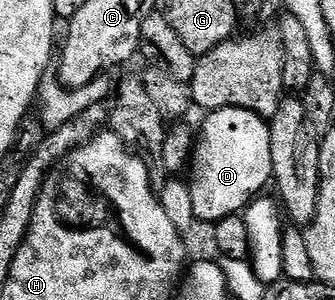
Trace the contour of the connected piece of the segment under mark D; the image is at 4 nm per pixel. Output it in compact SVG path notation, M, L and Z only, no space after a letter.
M223 107L217 111L207 112L203 116L204 128L198 131L194 150L190 160L190 201L194 201L194 213L202 224L214 225L222 217L241 214L253 200L259 196L264 186L269 186L272 179L272 162L270 161L270 123L250 109Z

